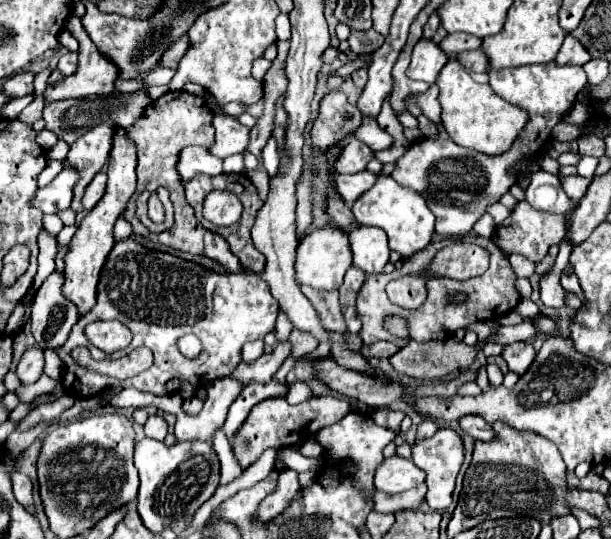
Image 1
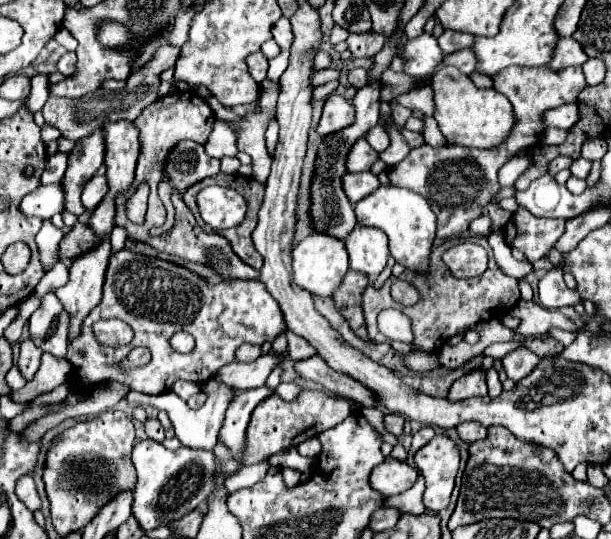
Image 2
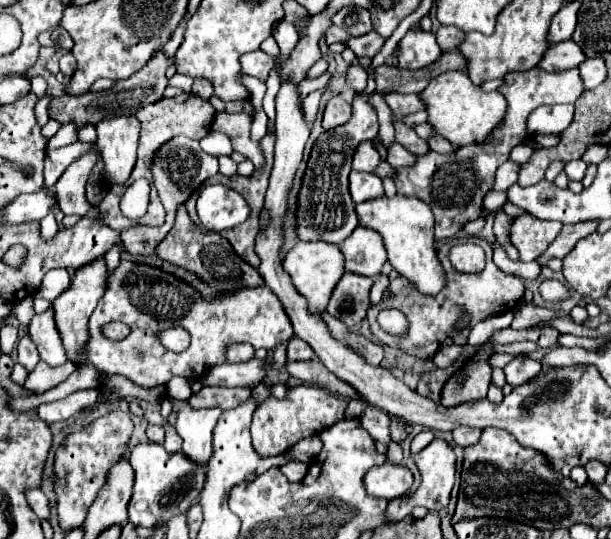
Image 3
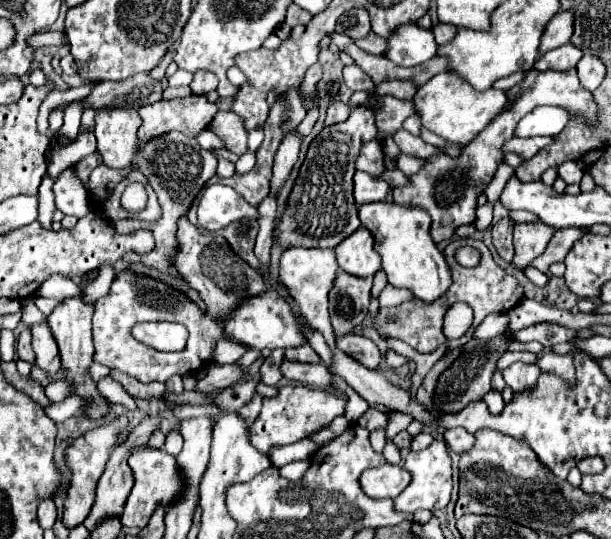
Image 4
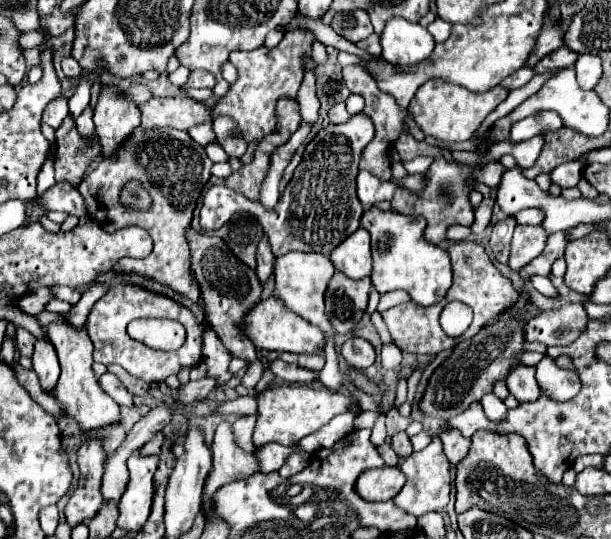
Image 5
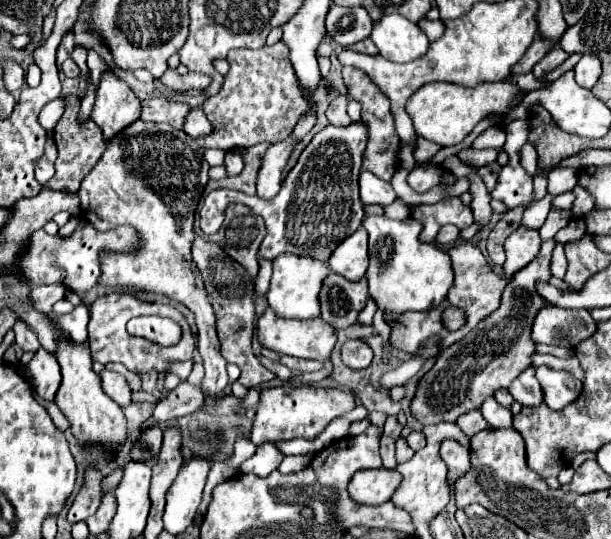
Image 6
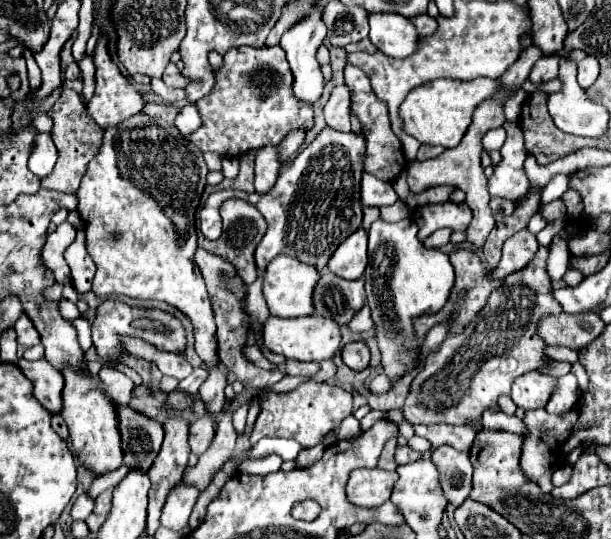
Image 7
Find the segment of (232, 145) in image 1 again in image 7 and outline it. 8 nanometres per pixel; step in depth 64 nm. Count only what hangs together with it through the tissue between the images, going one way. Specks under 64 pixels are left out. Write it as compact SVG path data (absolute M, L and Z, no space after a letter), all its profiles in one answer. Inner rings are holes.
M188 104L180 110L180 114L176 116L176 128L184 134L184 136L190 136L192 132L196 132L196 128L200 128L202 124L202 118L198 114L198 108L194 104Z

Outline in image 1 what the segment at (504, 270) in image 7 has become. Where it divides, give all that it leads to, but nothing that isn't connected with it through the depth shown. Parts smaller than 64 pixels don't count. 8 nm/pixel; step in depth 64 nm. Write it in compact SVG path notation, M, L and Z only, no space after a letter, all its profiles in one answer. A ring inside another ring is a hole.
M526 200L518 202L512 214L506 220L508 224L498 226L494 232L494 244L504 252L504 254L522 254L532 262L540 262L552 244L558 244L564 238L564 216L548 214L548 212L536 212Z

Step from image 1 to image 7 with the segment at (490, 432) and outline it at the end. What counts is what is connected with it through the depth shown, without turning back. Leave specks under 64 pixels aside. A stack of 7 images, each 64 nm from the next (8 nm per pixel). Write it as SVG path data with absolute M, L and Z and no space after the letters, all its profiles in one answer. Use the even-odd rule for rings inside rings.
M444 444L432 458L440 470L440 484L448 502L460 506L472 488L472 464L468 454Z

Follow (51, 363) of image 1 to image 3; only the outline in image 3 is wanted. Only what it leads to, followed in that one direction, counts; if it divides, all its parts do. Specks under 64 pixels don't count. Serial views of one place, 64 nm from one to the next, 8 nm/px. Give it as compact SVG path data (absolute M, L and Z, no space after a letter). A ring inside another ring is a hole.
M40 360L38 366L34 368L34 372L28 374L24 388L32 394L44 394L46 390L64 382L76 368L78 368L76 364L68 364L68 362L64 362L62 366L52 368L50 364L44 364L44 360Z

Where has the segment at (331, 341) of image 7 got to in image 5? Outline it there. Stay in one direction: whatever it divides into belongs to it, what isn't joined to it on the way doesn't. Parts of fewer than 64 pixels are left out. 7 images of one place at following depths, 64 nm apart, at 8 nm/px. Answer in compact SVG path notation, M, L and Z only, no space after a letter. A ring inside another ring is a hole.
M274 296L260 300L246 316L244 316L244 324L240 324L240 330L244 332L244 336L248 336L252 340L252 344L258 350L276 350L276 352L314 352L318 354L326 340L320 328L308 324L306 320L302 320L300 316L296 316L294 312L288 312L288 308L284 308L284 304L280 304L280 300L276 300Z

